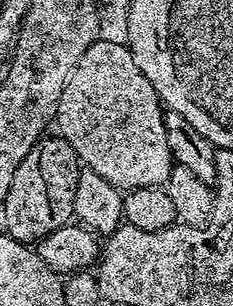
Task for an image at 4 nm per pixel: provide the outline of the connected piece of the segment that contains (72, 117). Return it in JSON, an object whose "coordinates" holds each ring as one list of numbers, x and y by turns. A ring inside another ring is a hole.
{"coordinates":[[105,37,98,38,97,42,92,43,87,49,87,53,83,53,83,57,79,57,79,61,71,69,71,73,67,77,67,81,63,85,63,93,57,102,57,110,55,112,55,127,59,130,60,138,64,139,69,147,77,154,78,160,88,170,99,173,99,177,103,177,103,181,109,181,111,185,117,187,117,190,124,193,126,191,134,191,140,187,159,187,164,184,168,178,170,171,173,170,175,164,173,162,173,154,167,145,167,129,165,128,165,111,160,99,157,98,155,89,151,85,151,81,147,81,147,77,143,77,143,73,139,69,139,65,135,65,135,59,131,57,128,46,124,42,112,43]]}

